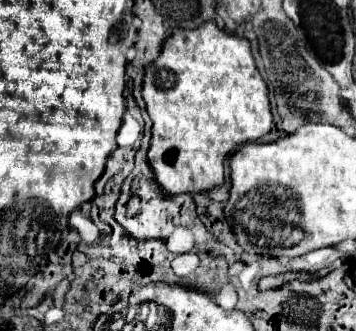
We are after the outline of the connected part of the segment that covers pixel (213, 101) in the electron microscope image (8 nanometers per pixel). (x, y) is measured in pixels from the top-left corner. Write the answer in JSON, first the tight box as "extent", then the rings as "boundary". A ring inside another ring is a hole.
{"extent":[141,22,273,194],"boundary":[[[203,22],[193,30],[175,28],[171,38],[163,42],[161,54],[145,66],[141,94],[147,104],[147,114],[153,122],[147,160],[157,184],[167,194],[203,192],[221,186],[225,156],[239,144],[259,140],[271,132],[273,116],[269,92],[255,66],[249,40],[221,30],[215,22]]]}

